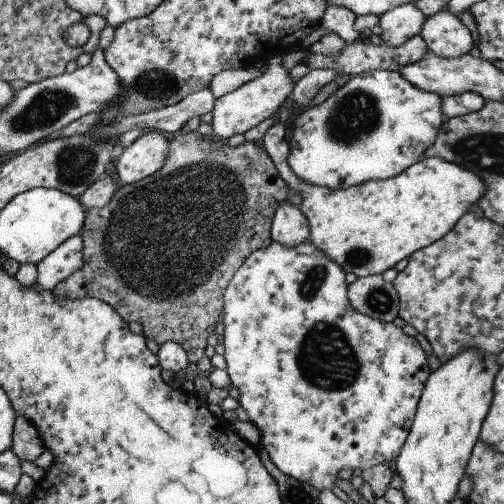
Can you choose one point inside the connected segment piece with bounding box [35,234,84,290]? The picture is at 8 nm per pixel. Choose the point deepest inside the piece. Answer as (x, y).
(67, 259)

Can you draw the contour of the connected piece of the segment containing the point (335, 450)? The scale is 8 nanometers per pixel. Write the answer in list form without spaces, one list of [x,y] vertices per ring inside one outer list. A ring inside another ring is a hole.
[[[308,240],[296,246],[284,246],[276,241],[264,248],[255,250],[247,261],[236,271],[223,294],[224,342],[226,361],[225,371],[231,383],[240,393],[240,406],[246,410],[249,420],[260,433],[260,447],[266,449],[271,461],[288,476],[308,483],[319,491],[330,490],[342,468],[360,468],[362,470],[388,463],[397,458],[407,439],[417,406],[431,369],[428,367],[427,355],[420,343],[394,323],[382,322],[359,313],[351,304],[347,295],[349,284],[346,283],[345,269],[333,261],[327,254]]]

